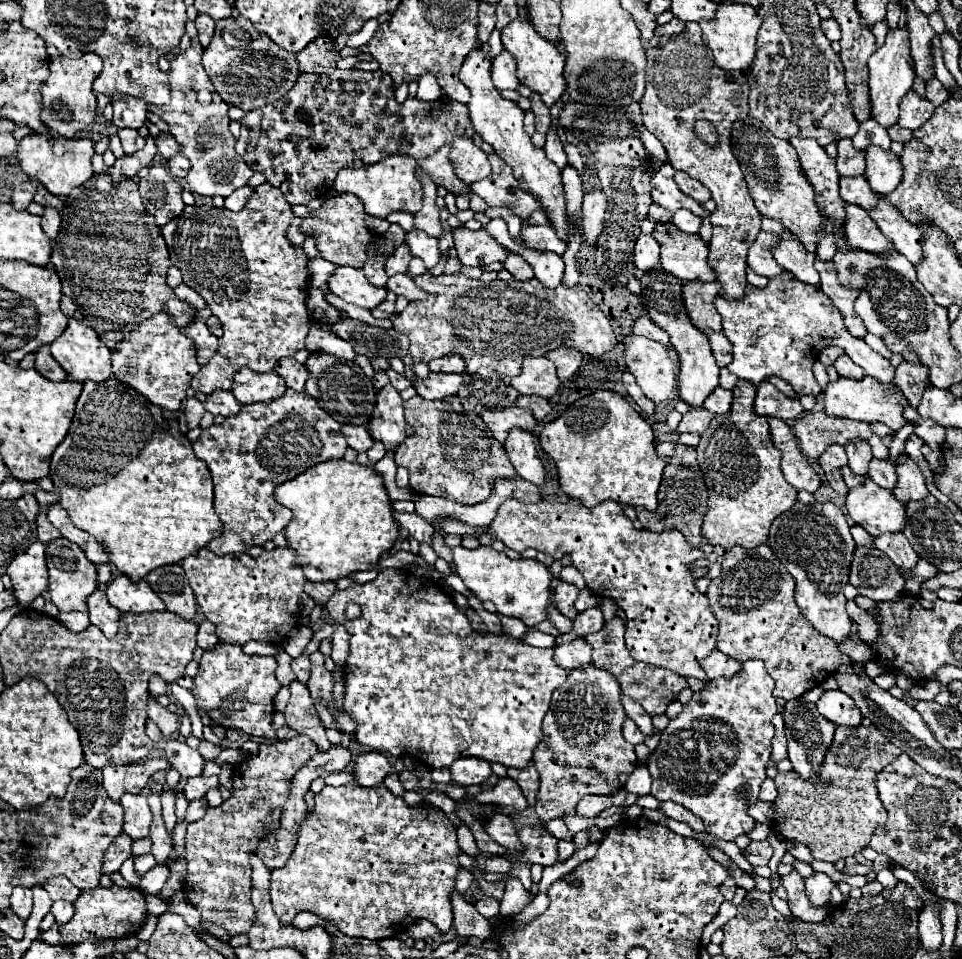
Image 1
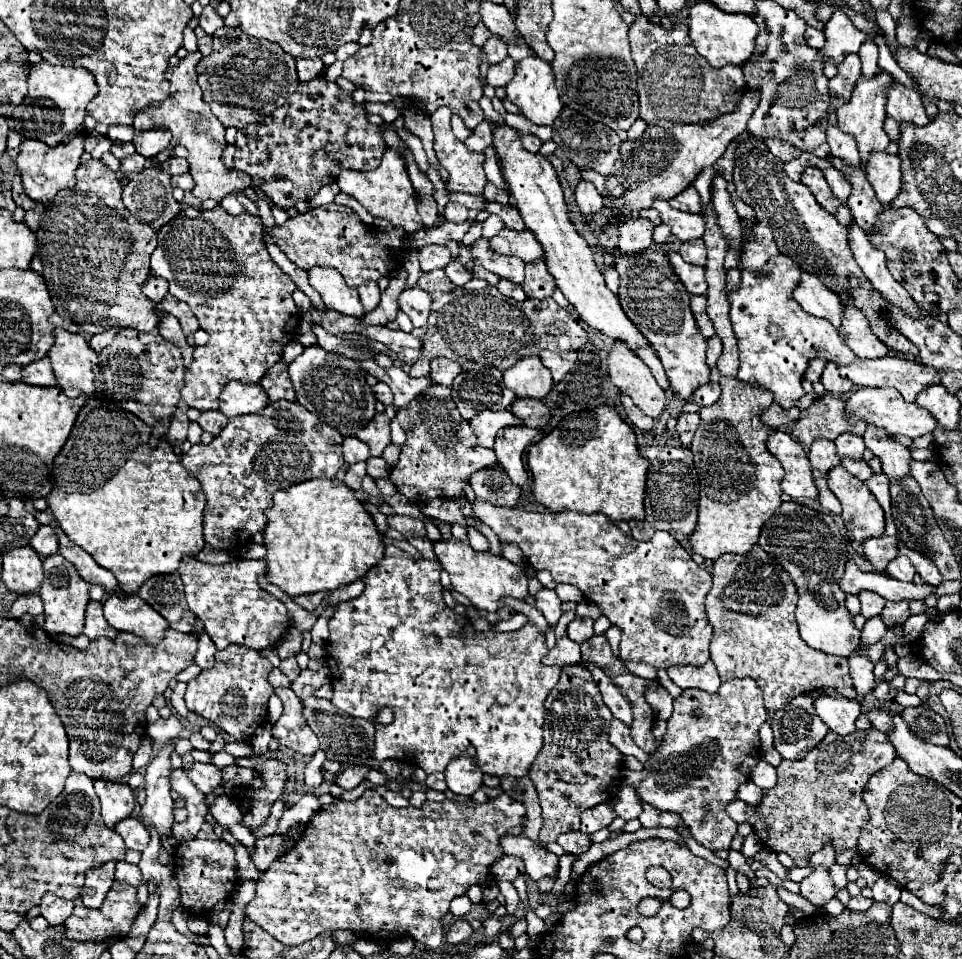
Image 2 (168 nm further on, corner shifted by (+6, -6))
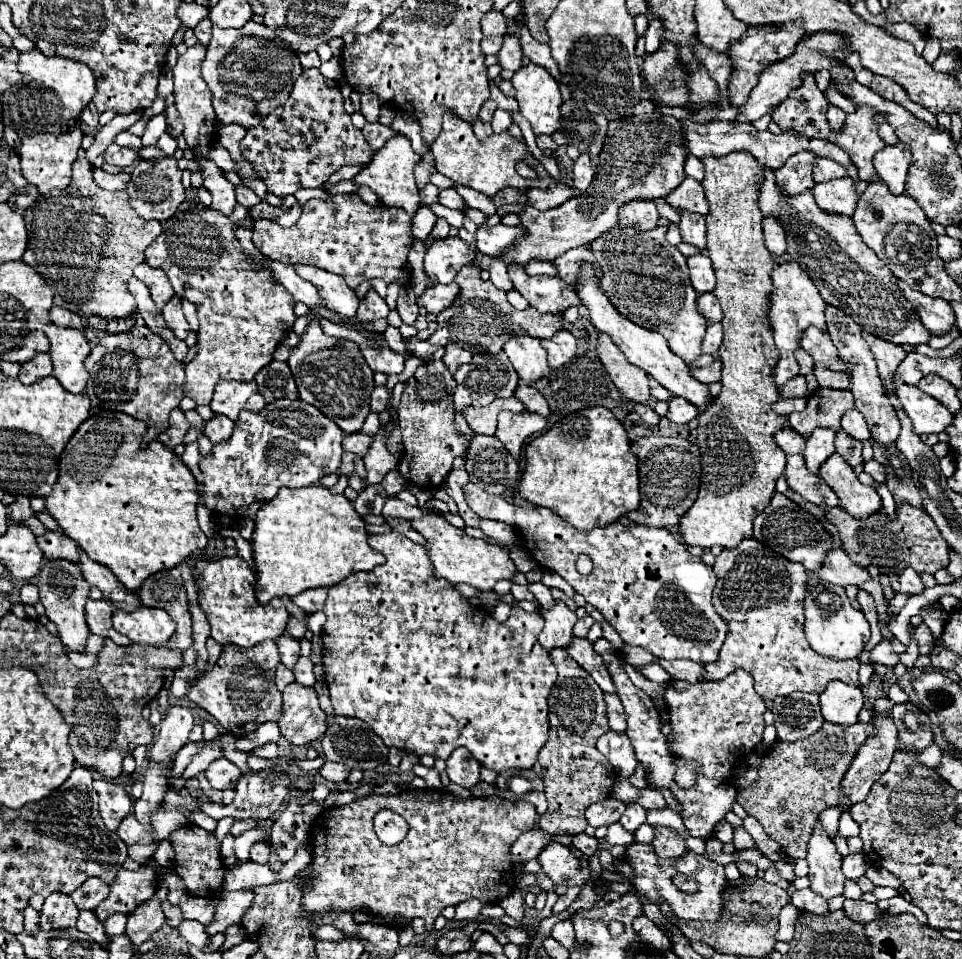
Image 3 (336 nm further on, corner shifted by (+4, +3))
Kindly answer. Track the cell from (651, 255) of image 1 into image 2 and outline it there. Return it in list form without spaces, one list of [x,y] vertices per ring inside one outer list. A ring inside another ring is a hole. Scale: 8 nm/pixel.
[[[642,217],[626,219],[620,225],[620,243],[618,243],[620,253],[636,255],[646,251],[652,245],[652,229],[654,225],[648,219],[642,219]]]

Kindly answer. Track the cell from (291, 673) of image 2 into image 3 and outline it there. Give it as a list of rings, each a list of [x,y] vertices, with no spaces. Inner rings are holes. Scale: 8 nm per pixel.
[[[282,634],[282,638],[278,638],[276,644],[278,644],[278,652],[280,652],[280,662],[292,670],[300,656],[300,642],[288,634]]]

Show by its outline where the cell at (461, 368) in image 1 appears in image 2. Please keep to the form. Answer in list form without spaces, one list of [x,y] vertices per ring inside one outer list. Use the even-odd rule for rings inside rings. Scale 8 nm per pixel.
[[[432,359],[430,361],[430,379],[434,381],[434,383],[438,383],[438,385],[446,385],[446,387],[450,387],[452,385],[452,381],[454,381],[454,377],[458,375],[458,373],[462,373],[462,367],[458,365],[458,363],[454,363],[454,361],[450,361],[450,359]]]

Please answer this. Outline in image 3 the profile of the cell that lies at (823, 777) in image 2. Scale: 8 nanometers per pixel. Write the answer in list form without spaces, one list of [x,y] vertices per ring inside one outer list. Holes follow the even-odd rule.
[[[824,722],[810,738],[796,742],[776,740],[762,758],[756,782],[738,790],[736,802],[746,810],[746,814],[754,816],[762,824],[764,832],[782,846],[788,858],[806,858],[806,842],[814,818],[818,818],[826,806],[838,806],[838,802],[842,802],[842,774],[846,774],[858,746],[872,732],[874,726],[870,726],[870,722],[852,726]]]

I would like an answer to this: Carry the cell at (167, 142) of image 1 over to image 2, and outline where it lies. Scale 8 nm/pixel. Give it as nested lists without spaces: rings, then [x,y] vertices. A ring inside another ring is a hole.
[[[170,157],[168,161],[162,163],[162,171],[170,173],[170,175],[188,173],[188,161],[186,159],[180,159],[180,157]]]

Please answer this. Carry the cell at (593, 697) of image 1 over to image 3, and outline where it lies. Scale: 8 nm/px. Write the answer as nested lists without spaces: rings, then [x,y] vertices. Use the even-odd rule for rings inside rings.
[[[564,648],[550,650],[550,658],[558,670],[558,680],[548,696],[550,704],[550,738],[538,754],[534,772],[542,778],[548,810],[540,816],[538,826],[548,834],[576,836],[588,826],[584,812],[590,804],[602,802],[610,796],[616,782],[616,772],[606,758],[596,750],[596,740],[610,730],[606,722],[604,694],[596,682],[580,668]]]

